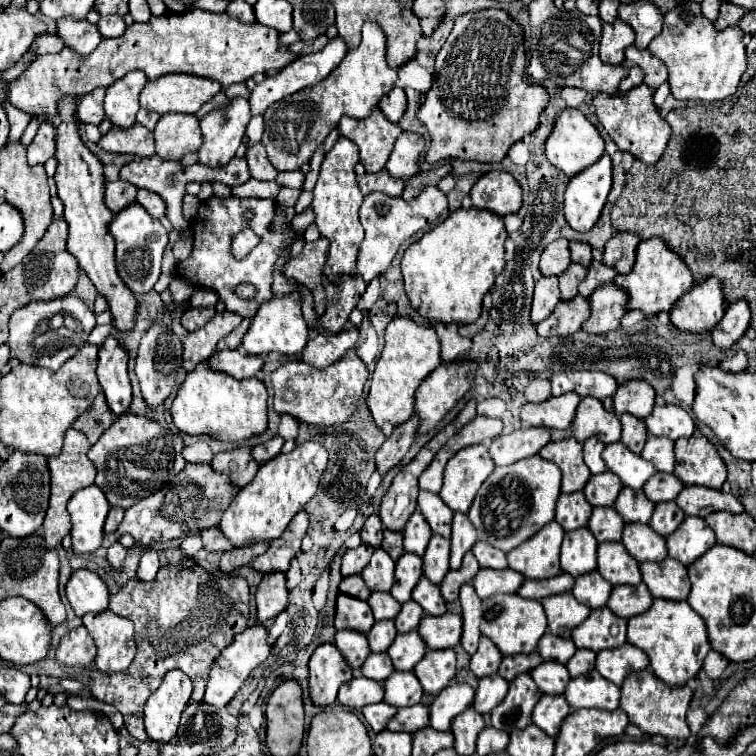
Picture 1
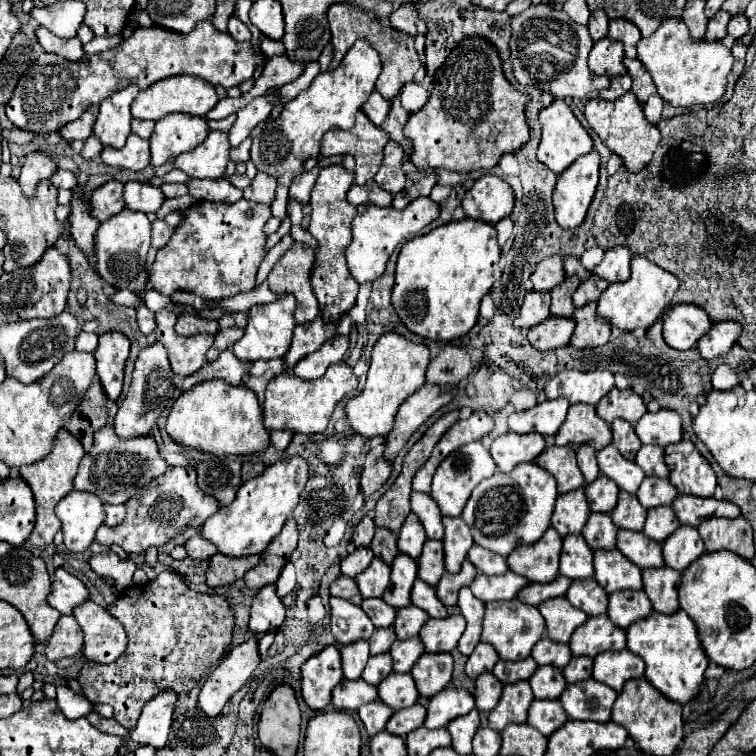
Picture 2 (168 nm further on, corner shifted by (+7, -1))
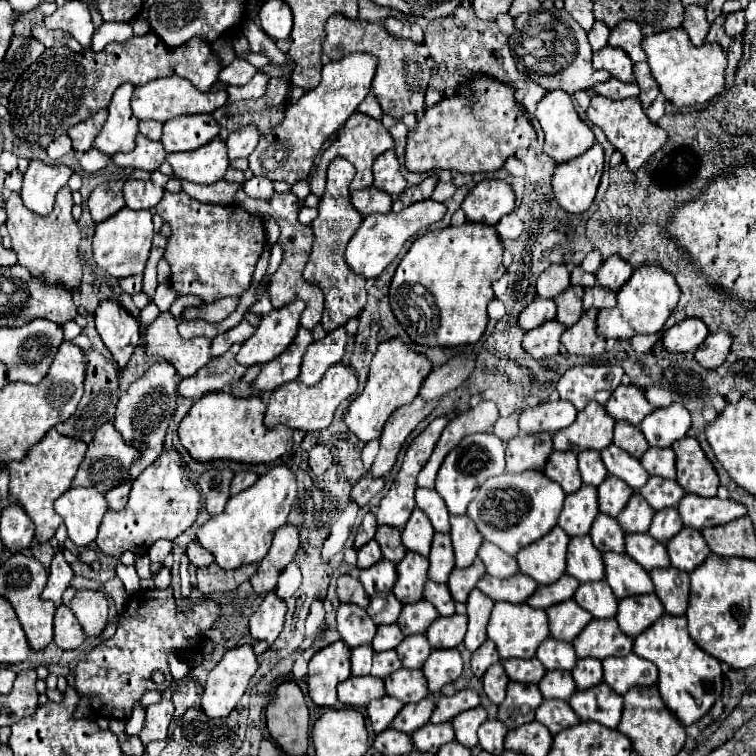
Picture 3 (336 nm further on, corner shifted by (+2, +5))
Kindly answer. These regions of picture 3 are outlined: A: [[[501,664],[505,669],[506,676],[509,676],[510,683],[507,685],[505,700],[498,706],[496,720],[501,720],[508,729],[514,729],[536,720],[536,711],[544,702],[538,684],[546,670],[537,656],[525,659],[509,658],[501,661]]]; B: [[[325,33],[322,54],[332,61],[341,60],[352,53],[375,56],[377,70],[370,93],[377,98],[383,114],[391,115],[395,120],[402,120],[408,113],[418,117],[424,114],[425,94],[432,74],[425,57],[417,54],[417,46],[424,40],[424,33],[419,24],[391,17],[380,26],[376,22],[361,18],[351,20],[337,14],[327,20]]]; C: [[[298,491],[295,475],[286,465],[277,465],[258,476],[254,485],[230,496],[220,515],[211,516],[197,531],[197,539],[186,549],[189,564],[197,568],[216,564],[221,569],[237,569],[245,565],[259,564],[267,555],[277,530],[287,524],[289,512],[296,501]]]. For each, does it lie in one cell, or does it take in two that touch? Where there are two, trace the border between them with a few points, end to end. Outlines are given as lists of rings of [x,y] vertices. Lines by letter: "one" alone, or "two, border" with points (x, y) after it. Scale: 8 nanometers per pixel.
A: two, border (510, 681), (524, 683), (537, 684)
B: two, border (382, 27), (397, 38), (412, 40), (417, 44)
C: two, border (195, 540), (208, 551), (214, 563)

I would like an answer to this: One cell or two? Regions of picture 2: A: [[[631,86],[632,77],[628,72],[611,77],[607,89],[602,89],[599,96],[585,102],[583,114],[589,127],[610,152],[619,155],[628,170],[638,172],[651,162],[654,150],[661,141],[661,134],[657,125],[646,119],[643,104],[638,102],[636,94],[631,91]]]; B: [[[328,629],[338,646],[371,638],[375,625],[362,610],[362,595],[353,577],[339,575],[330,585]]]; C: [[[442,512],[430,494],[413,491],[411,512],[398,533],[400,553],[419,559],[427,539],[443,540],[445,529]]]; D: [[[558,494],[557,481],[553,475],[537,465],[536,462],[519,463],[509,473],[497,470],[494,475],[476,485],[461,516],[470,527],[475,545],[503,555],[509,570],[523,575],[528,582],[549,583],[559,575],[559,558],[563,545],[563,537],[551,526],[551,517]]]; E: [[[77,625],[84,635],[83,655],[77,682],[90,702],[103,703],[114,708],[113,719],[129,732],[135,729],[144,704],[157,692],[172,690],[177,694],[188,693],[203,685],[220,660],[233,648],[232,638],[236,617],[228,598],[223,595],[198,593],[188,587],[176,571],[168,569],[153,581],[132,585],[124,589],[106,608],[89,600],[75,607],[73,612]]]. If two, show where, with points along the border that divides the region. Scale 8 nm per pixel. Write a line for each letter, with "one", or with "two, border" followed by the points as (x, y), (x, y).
A: two, border (630, 91), (627, 90), (612, 100), (599, 97)
B: two, border (331, 596), (346, 598), (359, 606)
C: two, border (411, 512), (419, 519), (427, 538)
D: two, border (551, 526), (534, 542), (517, 546), (505, 558)
E: two, border (104, 608), (122, 625), (127, 645), (121, 654), (109, 663), (84, 661)

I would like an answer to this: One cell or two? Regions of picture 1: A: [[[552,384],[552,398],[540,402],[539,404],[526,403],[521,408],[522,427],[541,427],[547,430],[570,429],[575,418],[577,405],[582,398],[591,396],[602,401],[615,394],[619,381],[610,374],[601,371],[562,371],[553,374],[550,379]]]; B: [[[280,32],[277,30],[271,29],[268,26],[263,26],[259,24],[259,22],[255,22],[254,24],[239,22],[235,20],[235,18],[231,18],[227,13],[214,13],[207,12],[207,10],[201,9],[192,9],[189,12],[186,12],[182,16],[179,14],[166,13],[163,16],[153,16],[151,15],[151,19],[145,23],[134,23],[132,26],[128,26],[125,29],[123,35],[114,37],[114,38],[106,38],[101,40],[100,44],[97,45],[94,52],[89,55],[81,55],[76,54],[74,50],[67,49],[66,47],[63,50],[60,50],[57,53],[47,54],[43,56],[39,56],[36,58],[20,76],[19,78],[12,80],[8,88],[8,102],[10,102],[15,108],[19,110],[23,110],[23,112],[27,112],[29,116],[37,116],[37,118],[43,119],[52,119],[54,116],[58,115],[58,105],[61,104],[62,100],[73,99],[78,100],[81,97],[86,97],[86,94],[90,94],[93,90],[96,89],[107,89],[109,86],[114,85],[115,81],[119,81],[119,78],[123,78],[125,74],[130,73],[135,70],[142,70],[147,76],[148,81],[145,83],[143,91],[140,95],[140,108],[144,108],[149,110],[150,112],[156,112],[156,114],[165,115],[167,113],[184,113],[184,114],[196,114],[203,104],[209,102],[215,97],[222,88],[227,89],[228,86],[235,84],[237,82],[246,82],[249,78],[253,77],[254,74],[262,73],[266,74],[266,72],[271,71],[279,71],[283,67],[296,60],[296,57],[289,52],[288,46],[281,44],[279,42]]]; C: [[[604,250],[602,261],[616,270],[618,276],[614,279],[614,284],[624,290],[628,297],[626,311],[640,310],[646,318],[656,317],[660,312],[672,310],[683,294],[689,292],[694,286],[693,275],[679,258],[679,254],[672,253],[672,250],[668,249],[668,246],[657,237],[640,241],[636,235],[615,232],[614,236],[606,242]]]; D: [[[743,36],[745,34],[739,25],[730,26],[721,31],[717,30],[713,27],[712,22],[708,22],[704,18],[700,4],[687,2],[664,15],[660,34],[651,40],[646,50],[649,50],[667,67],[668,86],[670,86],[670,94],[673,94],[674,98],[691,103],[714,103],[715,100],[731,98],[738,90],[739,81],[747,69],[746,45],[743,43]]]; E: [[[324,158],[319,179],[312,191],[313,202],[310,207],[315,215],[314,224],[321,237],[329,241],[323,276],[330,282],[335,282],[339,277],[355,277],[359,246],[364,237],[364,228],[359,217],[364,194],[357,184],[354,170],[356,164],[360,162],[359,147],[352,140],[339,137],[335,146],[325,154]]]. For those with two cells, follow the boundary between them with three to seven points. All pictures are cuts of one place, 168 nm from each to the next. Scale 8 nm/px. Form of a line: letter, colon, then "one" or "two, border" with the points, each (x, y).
A: two, border (552, 397), (565, 392), (573, 392), (581, 398)
B: two, border (148, 80), (159, 77), (164, 73), (184, 72), (195, 76), (209, 77), (222, 87)
C: two, border (639, 240), (636, 245), (632, 267), (626, 273), (618, 275)
D: one
E: one

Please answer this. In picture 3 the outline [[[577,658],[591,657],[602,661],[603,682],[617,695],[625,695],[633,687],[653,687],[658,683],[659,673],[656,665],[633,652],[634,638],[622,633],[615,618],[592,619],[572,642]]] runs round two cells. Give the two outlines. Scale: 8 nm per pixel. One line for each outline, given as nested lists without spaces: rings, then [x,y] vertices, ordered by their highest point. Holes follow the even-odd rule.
[[[615,618],[605,620],[592,619],[589,624],[577,635],[572,642],[577,658],[591,657],[598,661],[604,661],[606,657],[625,657],[633,652],[634,638],[622,633]]]
[[[634,652],[625,657],[606,657],[602,668],[603,682],[617,695],[625,695],[633,687],[653,687],[658,683],[656,665]]]

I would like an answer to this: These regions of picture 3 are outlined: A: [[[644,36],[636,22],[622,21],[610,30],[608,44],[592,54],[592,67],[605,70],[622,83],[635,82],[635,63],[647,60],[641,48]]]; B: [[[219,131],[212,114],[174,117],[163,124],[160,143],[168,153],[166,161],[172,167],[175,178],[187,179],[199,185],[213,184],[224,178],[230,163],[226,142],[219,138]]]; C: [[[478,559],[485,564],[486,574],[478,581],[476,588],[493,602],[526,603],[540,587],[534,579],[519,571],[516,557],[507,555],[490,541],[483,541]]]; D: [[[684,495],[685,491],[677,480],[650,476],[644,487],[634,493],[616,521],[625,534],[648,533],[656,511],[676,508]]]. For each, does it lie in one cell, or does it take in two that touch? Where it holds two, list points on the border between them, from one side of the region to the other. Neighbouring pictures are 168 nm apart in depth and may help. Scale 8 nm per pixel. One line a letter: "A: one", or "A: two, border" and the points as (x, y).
A: two, border (608, 45), (620, 48), (633, 64)
B: two, border (218, 136), (192, 150), (168, 153)
C: two, border (519, 572), (506, 578), (486, 574)
D: two, border (638, 491), (645, 501), (655, 511)

